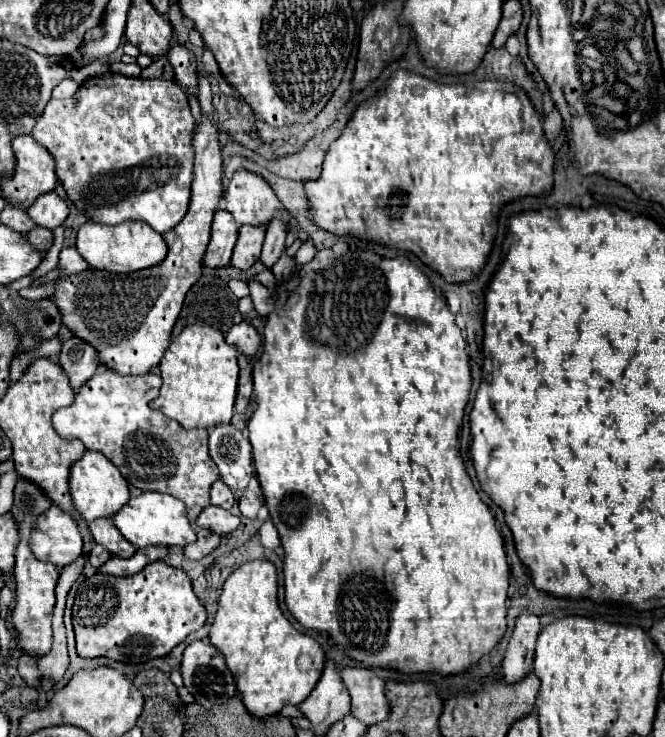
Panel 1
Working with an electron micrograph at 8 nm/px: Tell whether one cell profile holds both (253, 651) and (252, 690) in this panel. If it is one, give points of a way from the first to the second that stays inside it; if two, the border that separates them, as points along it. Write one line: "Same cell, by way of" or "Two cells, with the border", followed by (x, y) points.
Same cell, by way of (252, 670)

